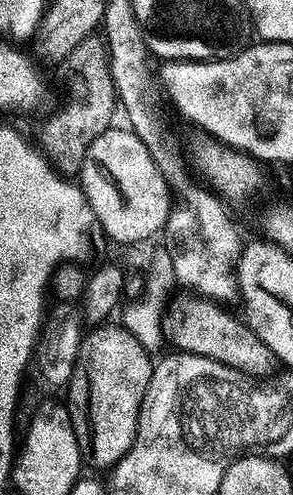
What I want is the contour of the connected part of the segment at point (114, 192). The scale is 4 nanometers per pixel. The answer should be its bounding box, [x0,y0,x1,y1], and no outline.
[78,125,174,243]

